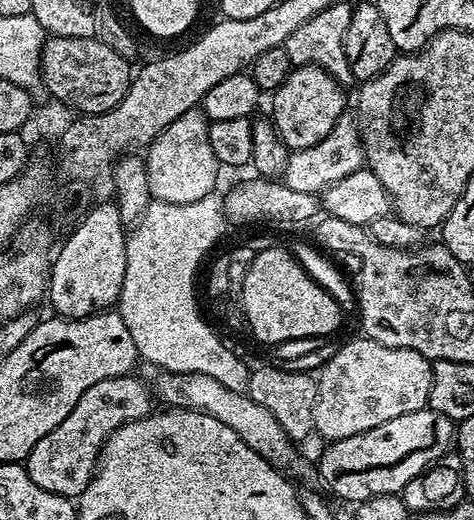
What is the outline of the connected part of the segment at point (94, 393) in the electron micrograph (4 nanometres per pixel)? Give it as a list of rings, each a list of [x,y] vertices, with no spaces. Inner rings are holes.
[[[136,375],[102,379],[102,383],[94,383],[94,387],[90,387],[90,391],[74,403],[74,411],[70,411],[70,415],[66,415],[66,419],[62,419],[62,423],[46,435],[46,439],[38,439],[26,462],[30,479],[34,479],[34,483],[45,491],[54,491],[54,495],[79,498],[96,474],[100,450],[108,436],[118,431],[118,427],[148,416],[154,409],[152,401],[154,394],[151,388]]]

